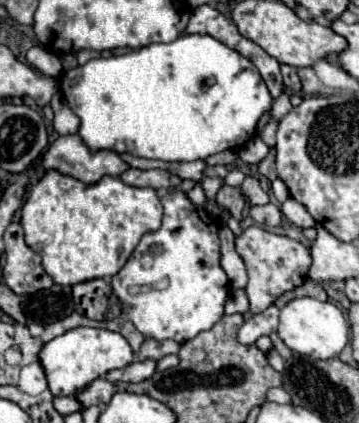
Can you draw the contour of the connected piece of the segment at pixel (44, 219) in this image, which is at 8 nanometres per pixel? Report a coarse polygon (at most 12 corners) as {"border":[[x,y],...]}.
{"border":[[45,172],[21,208],[57,284],[115,276],[161,226],[153,188]]}

